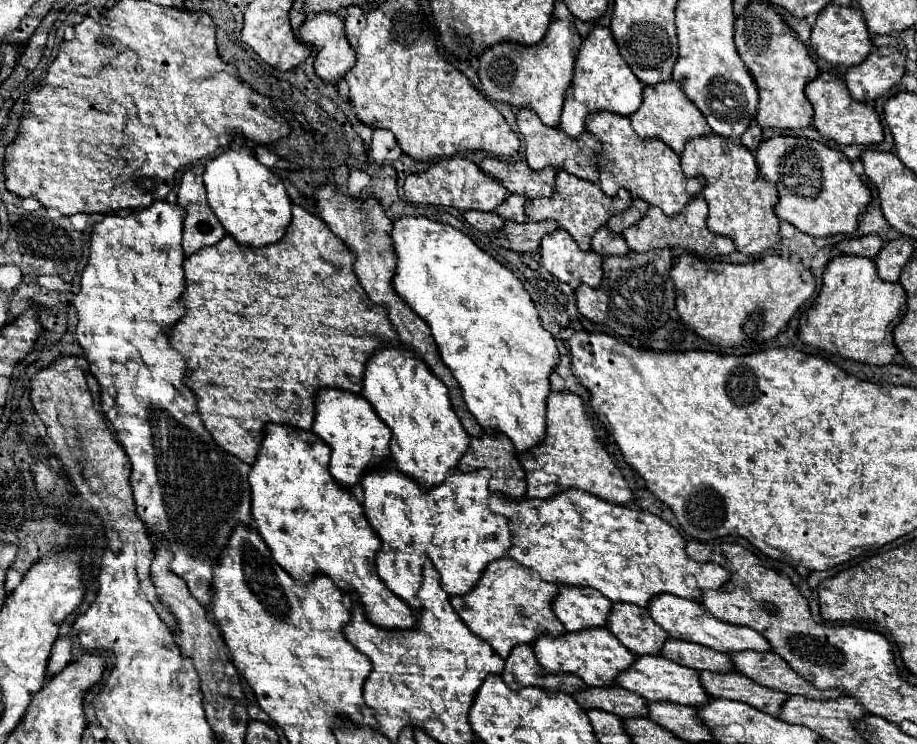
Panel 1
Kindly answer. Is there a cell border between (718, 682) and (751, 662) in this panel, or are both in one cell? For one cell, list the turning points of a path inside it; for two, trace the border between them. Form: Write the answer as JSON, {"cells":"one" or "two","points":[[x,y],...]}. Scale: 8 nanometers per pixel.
{"cells":"two","points":[[735,670],[753,679],[754,683],[758,685],[763,685],[776,691],[783,691],[791,696]]}

